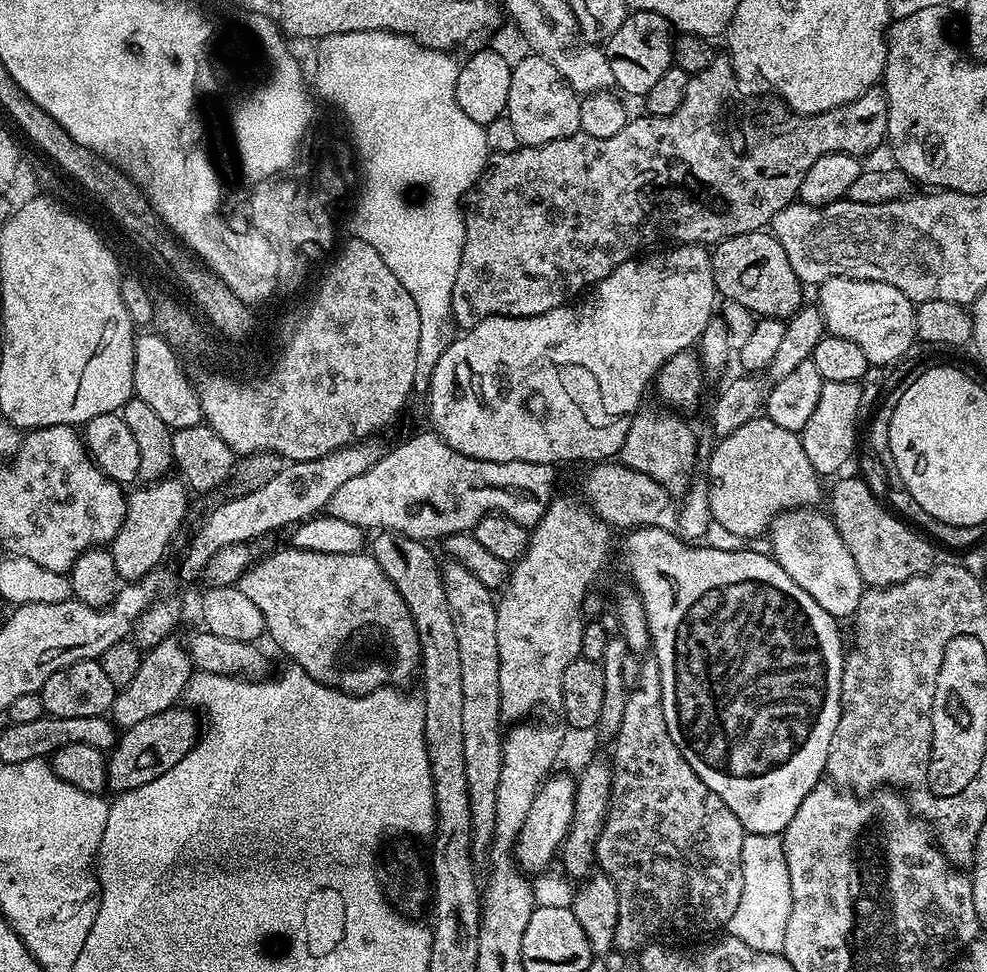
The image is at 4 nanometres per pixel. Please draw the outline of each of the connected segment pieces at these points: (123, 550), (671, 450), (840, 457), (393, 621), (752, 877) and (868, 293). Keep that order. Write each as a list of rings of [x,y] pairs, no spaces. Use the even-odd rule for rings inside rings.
[[[165,478],[145,483],[137,492],[127,493],[128,509],[122,530],[113,538],[110,551],[114,558],[114,566],[118,566],[121,581],[131,582],[143,580],[157,570],[160,559],[168,552],[184,515],[188,512],[189,489],[183,479]]]
[[[641,410],[633,416],[630,430],[618,453],[618,460],[630,470],[638,470],[644,476],[654,478],[654,482],[658,482],[667,490],[669,497],[680,498],[687,492],[692,484],[692,477],[697,471],[698,436],[697,433],[692,433],[692,428],[684,421],[687,419],[683,415],[672,410],[663,411]]]
[[[857,382],[824,383],[818,406],[814,414],[810,414],[810,422],[806,422],[804,431],[800,433],[806,458],[810,458],[810,466],[814,466],[821,478],[835,477],[856,448],[856,423],[860,420],[860,403],[864,400],[864,392],[860,387]]]
[[[285,546],[285,548],[278,549],[277,552],[270,553],[269,556],[262,557],[261,560],[259,557],[247,572],[240,575],[238,587],[242,590],[242,594],[246,594],[246,598],[250,598],[250,602],[254,602],[254,606],[258,606],[258,610],[262,612],[267,639],[272,639],[292,659],[289,661],[295,667],[306,670],[306,674],[310,674],[310,678],[314,678],[319,684],[336,688],[339,692],[349,692],[351,696],[364,696],[367,692],[373,692],[379,688],[404,686],[404,683],[415,672],[417,675],[420,668],[420,639],[416,633],[410,610],[406,606],[406,602],[402,602],[402,594],[398,594],[394,582],[390,582],[390,578],[386,578],[382,566],[378,566],[376,559],[367,551],[354,554],[318,554],[314,550],[298,550],[291,546]]]
[[[747,833],[742,842],[742,898],[738,898],[734,914],[730,914],[727,935],[746,942],[755,952],[783,953],[791,905],[790,870],[786,866],[783,839],[770,834]]]
[[[835,276],[819,285],[818,307],[829,336],[847,338],[855,342],[866,354],[869,365],[892,364],[900,360],[916,340],[916,314],[913,301],[886,282],[855,280],[845,276]]]

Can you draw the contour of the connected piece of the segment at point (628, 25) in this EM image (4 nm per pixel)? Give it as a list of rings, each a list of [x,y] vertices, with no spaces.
[[[629,11],[622,26],[618,26],[618,30],[614,30],[612,37],[603,45],[606,58],[610,62],[613,85],[625,97],[626,95],[645,97],[647,92],[657,85],[658,78],[662,78],[668,68],[673,65],[673,39],[674,36],[666,18],[653,12]]]

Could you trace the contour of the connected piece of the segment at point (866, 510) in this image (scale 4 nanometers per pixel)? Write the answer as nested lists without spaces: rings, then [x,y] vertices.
[[[841,475],[835,481],[837,484],[832,488],[830,515],[836,523],[838,534],[842,534],[842,542],[846,542],[846,550],[850,550],[850,555],[854,557],[854,566],[858,566],[858,574],[863,578],[865,585],[868,588],[889,588],[891,584],[901,584],[910,578],[930,571],[934,566],[933,541],[925,538],[911,523],[905,522],[899,515],[893,514],[883,504],[884,509],[880,505],[879,498],[868,489],[866,481],[859,480],[856,476],[843,476]]]

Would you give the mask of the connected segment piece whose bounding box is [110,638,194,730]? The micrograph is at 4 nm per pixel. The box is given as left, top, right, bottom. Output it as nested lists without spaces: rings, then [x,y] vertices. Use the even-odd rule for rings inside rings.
[[[169,638],[160,645],[147,649],[138,666],[138,675],[132,679],[130,686],[117,691],[110,713],[110,719],[117,729],[138,726],[142,718],[154,718],[154,714],[162,714],[183,697],[184,687],[194,675],[194,669],[187,651],[181,645],[179,648],[174,641],[175,639]]]

